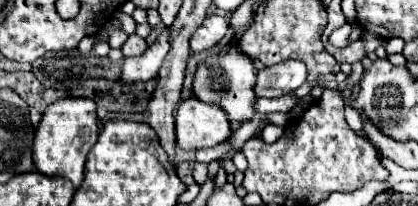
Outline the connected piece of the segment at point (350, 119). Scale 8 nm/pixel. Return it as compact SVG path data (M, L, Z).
M360 81L354 85L350 97L345 101L344 115L348 125L355 131L355 133L358 135L363 135L363 137L367 137L366 133L363 131L361 116L359 112L351 105L360 89L359 82Z

